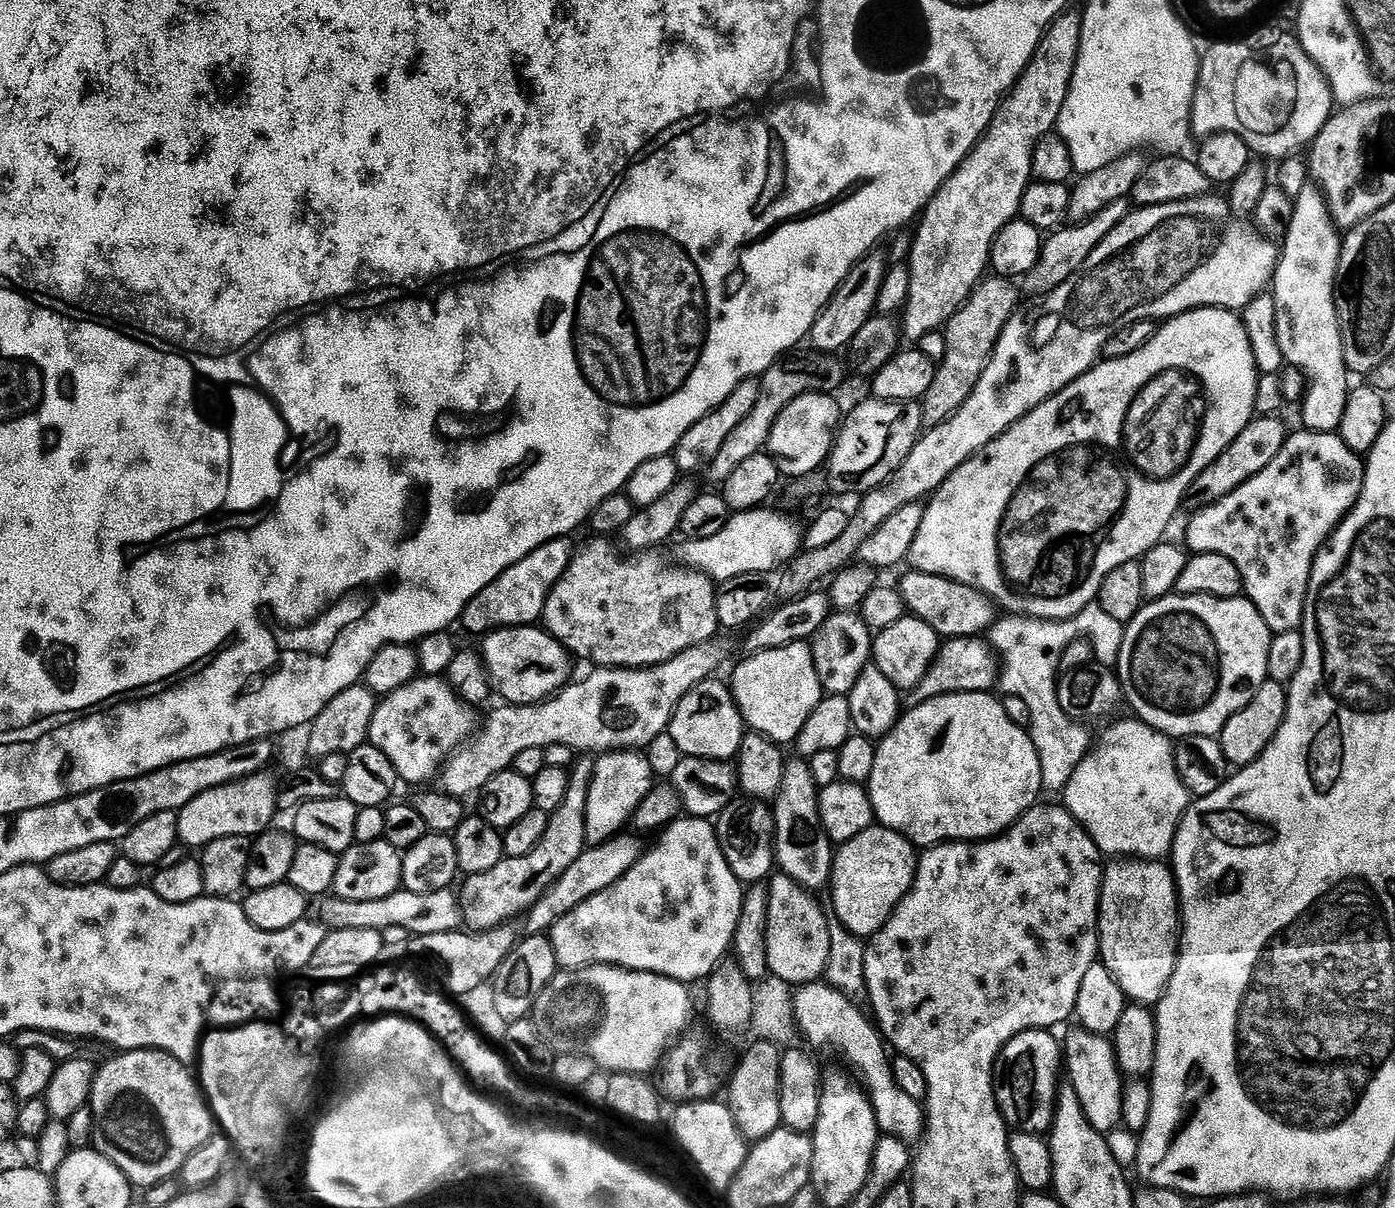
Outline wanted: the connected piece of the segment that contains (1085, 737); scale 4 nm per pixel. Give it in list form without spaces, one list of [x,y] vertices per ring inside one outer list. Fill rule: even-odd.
[[[1048,688],[1038,694],[1031,692],[1027,705],[1032,712],[1032,723],[1029,725],[1029,736],[1038,750],[1039,766],[1042,767],[1043,789],[1048,793],[1061,793],[1074,774],[1074,770],[1088,755],[1092,746],[1092,737],[1083,729],[1083,725],[1076,723],[1066,715],[1058,702],[1057,688]]]

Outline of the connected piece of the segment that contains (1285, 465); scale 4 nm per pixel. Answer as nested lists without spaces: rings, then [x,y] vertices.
[[[1293,431],[1289,435],[1287,442],[1282,446],[1282,450],[1278,450],[1278,458],[1274,458],[1274,462],[1270,462],[1270,466],[1266,466],[1266,470],[1262,470],[1258,474],[1254,474],[1254,478],[1242,482],[1242,486],[1238,486],[1221,500],[1215,500],[1213,504],[1204,505],[1195,513],[1196,517],[1188,524],[1189,545],[1187,544],[1187,547],[1196,554],[1213,552],[1214,554],[1222,554],[1222,558],[1230,558],[1230,562],[1234,562],[1234,566],[1238,566],[1238,574],[1242,574],[1243,595],[1256,607],[1258,614],[1262,614],[1262,622],[1266,622],[1266,626],[1274,634],[1277,632],[1294,632],[1303,625],[1304,607],[1308,597],[1308,583],[1314,566],[1314,558],[1320,547],[1328,543],[1332,531],[1343,522],[1345,516],[1348,515],[1348,511],[1356,505],[1364,489],[1365,461],[1362,459],[1361,453],[1350,450],[1350,446],[1346,446],[1346,442],[1342,442],[1342,438],[1336,432],[1299,431]]]

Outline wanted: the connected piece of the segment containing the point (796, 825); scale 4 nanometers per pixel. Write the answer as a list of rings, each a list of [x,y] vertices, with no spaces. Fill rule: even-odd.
[[[795,759],[785,763],[780,792],[774,797],[774,860],[778,868],[780,864],[779,871],[783,875],[794,878],[803,888],[827,889],[832,878],[834,845],[820,821],[820,797],[811,767],[803,759]]]

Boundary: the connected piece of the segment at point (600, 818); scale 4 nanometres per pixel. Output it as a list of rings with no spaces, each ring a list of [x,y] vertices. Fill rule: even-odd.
[[[640,750],[606,752],[595,761],[592,784],[588,788],[584,838],[589,845],[601,845],[625,831],[635,817],[638,806],[652,792],[654,773],[647,755]],[[600,760],[600,761],[599,761]]]

